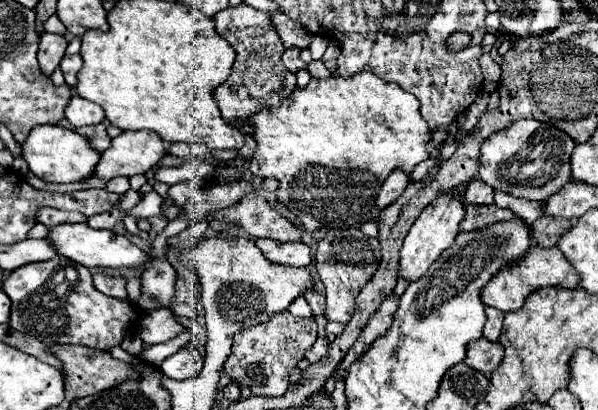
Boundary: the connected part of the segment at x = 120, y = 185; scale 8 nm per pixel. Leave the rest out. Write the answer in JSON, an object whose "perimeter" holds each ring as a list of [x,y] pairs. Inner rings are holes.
{"perimeter":[[[119,176],[119,178],[113,178],[107,182],[105,186],[107,192],[115,192],[115,194],[125,194],[129,190],[129,178],[125,176]]]}

